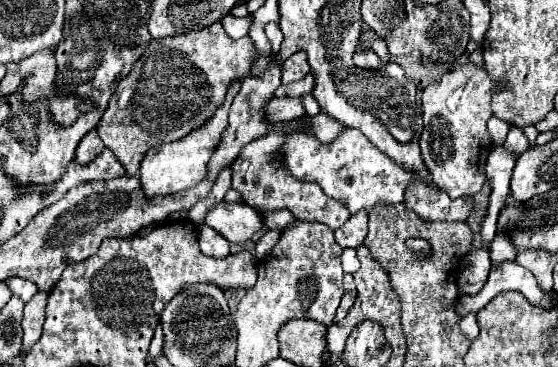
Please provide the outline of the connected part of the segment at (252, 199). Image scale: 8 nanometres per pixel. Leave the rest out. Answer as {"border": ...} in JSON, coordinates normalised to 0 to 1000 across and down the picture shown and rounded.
{"border":[[[484,360],[480,371],[455,381],[444,392],[430,425],[416,441],[416,512],[434,534],[437,556],[466,572],[520,572],[530,599],[541,605],[577,605],[588,610],[588,621],[602,627],[616,610],[616,599],[627,594],[624,567],[613,550],[595,545],[577,523],[570,501],[548,501],[530,490],[527,480],[513,474],[502,447],[495,447],[484,420],[502,398],[509,360]]]}

